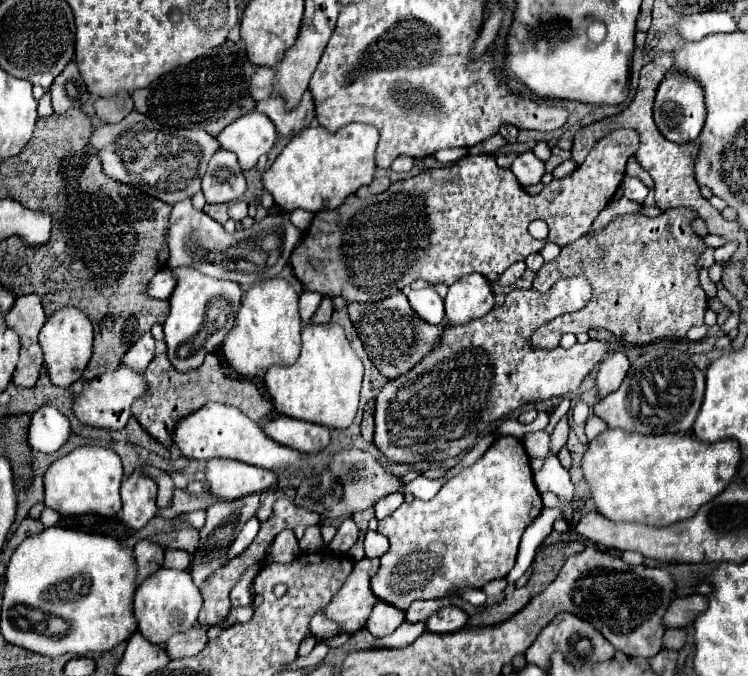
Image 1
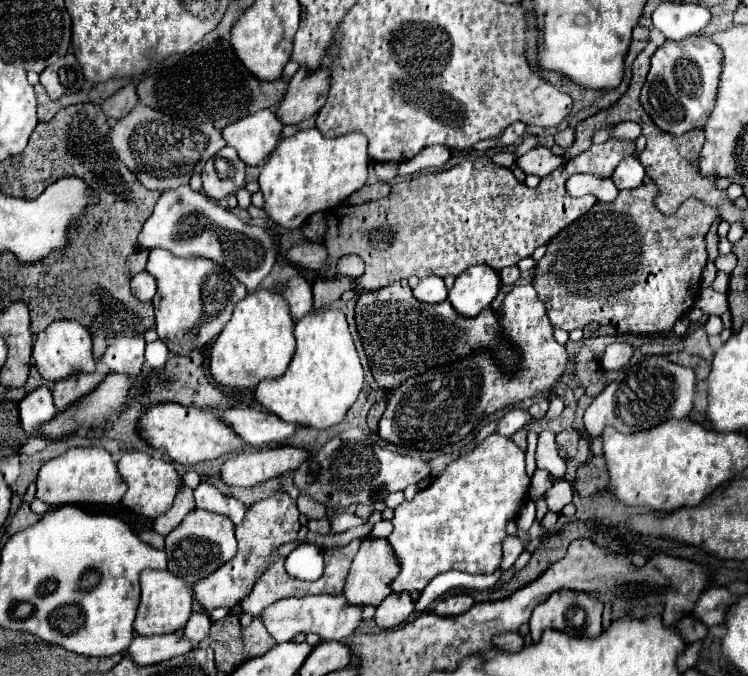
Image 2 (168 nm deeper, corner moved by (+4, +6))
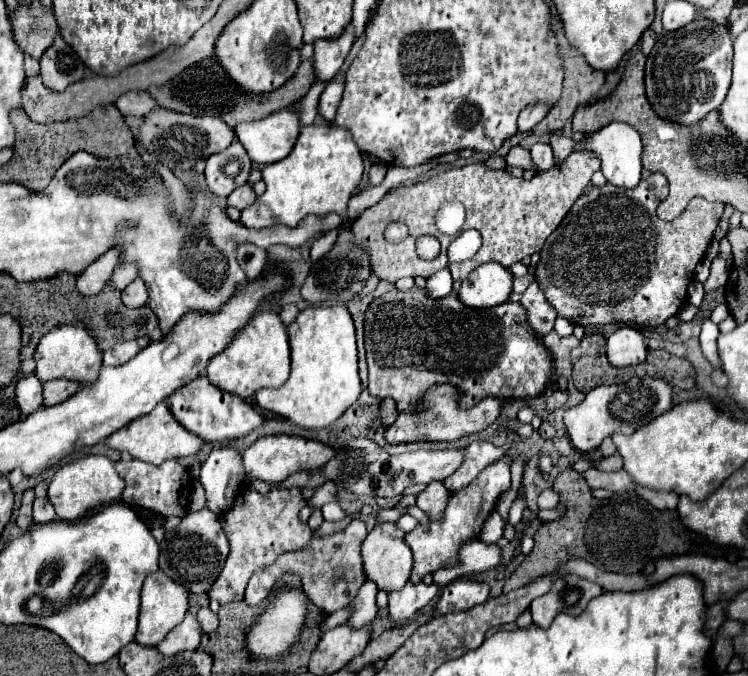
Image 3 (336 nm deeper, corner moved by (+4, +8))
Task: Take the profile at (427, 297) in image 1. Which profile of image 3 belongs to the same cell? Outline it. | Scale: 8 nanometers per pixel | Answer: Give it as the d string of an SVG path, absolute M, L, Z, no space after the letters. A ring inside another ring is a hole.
M440 270L436 272L434 276L428 278L428 284L426 284L426 290L432 298L444 298L452 292L452 276L448 270Z

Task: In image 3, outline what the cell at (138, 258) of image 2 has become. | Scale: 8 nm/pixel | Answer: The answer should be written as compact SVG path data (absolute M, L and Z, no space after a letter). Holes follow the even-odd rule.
M124 264L124 266L118 266L118 268L114 270L110 284L112 284L116 290L122 292L122 290L126 288L126 284L132 282L136 276L138 276L138 272L136 272L134 264Z

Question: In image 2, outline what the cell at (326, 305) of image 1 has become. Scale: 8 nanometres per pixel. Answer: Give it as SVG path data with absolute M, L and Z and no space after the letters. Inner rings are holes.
M318 276L316 278L316 282L314 282L314 310L322 310L324 306L328 306L328 304L332 304L332 302L336 302L336 300L340 300L340 296L342 296L342 292L344 290L350 290L352 288L352 282L350 282L350 278L332 278L332 280L328 280L328 278L322 278L322 276Z

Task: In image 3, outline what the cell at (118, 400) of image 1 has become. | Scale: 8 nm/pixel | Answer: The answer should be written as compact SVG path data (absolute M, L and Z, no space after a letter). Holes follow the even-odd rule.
M50 380L44 384L44 406L56 406L80 390L80 384L72 380Z

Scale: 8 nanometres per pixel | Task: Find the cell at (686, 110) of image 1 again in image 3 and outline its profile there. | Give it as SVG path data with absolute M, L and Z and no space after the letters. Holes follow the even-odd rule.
M698 16L692 24L660 36L646 62L646 96L664 120L694 124L722 106L732 78L732 38L726 24Z

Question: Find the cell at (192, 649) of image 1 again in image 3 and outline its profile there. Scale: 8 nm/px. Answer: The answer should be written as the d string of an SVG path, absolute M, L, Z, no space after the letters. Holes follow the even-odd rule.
M208 606L198 610L198 620L200 620L202 630L204 630L206 634L208 634L208 632L212 632L212 630L218 626L218 616L216 616Z

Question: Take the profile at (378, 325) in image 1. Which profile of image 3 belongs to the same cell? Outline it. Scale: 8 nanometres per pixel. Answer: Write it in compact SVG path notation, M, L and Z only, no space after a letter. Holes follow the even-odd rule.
M410 288L408 292L400 292L400 290L390 290L386 292L384 296L380 298L374 298L374 302L370 304L368 312L366 312L366 358L368 358L368 392L376 398L394 398L398 410L416 410L416 406L422 402L422 396L424 392L434 386L434 384L452 384L458 388L460 392L460 408L472 408L474 404L478 404L478 400L484 400L488 396L494 396L494 398L500 398L500 400L518 400L518 398L536 398L544 392L544 388L548 386L550 382L550 376L552 376L552 370L554 370L554 362L552 362L552 354L546 350L546 346L540 342L538 336L532 336L532 330L530 328L524 328L524 306L518 304L518 302L504 302L500 306L494 306L494 308L486 308L486 310L480 310L480 308L470 308L470 306L464 306L458 296L450 294L446 298L432 298L428 296L428 292L424 288Z

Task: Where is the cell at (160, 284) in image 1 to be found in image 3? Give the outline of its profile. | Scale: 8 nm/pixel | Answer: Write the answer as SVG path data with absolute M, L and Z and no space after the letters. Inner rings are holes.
M136 278L134 282L130 282L124 292L122 292L122 302L128 306L128 308L138 308L138 306L144 306L148 302L148 290L146 290L146 284Z

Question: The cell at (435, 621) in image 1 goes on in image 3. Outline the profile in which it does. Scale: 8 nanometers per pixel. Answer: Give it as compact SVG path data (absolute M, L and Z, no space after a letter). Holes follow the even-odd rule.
M454 580L452 584L442 588L436 614L450 614L450 612L466 612L490 596L490 586L486 582L476 580Z

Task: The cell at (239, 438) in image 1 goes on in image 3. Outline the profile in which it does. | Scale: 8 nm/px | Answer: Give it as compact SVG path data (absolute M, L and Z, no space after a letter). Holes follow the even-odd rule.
M160 402L150 414L140 416L136 420L132 420L130 424L126 424L124 428L120 428L118 432L114 432L112 436L108 436L104 440L104 444L108 448L114 448L118 452L130 454L132 458L144 460L148 464L162 464L168 458L184 458L184 456L194 456L198 454L198 450L202 448L202 440L194 434L190 434L186 428L180 428L180 424L174 420L174 416L170 414L168 406L164 402Z

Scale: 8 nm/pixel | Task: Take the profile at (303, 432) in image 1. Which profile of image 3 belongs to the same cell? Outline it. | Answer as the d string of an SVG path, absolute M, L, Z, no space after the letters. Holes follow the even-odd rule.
M198 376L196 380L178 388L174 394L170 394L170 398L166 398L166 402L168 402L172 416L184 428L188 428L188 432L200 436L204 442L220 442L220 440L240 438L264 422L264 418L250 404L246 404L242 398L238 398L234 394L218 390L216 386L212 386L208 382L206 376Z

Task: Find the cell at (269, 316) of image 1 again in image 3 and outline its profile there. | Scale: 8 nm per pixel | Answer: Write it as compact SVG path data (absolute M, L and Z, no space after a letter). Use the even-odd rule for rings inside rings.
M258 312L246 328L242 328L230 346L208 362L208 380L228 394L250 398L260 388L278 388L290 376L290 344L286 326L274 312Z

